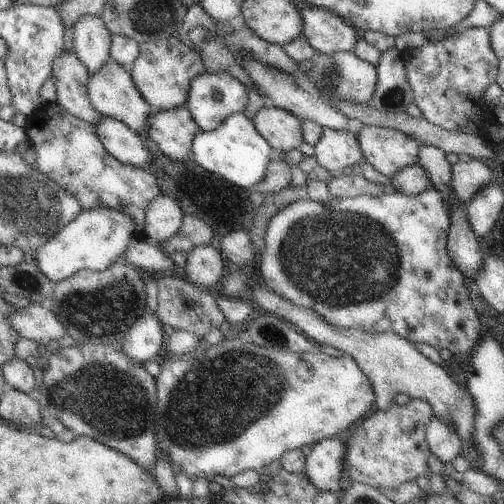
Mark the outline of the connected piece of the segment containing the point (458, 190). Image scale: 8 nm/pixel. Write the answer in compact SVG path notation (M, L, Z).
M480 160L458 161L451 166L451 187L464 204L490 181L494 181L492 172Z

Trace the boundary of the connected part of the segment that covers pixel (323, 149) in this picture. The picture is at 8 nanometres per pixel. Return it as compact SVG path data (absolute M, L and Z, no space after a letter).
M323 127L320 140L314 146L317 164L335 175L351 171L363 157L357 137L347 130Z

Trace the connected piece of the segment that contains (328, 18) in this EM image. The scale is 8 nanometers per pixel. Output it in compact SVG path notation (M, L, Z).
M317 8L300 10L303 20L301 35L318 51L328 53L352 51L358 37L354 26L332 11Z

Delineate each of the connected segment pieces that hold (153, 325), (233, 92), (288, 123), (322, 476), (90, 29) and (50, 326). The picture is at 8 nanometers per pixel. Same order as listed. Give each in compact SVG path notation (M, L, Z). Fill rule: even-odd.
M146 313L133 322L130 330L119 343L119 348L140 364L150 359L161 359L166 344L165 333L158 315Z
M204 71L190 81L185 107L190 111L200 131L214 130L231 114L242 113L248 108L251 92L235 76L224 71Z
M264 106L254 115L254 128L273 148L274 153L287 153L303 143L301 121L296 115L278 107Z
M339 437L322 439L311 447L305 460L305 473L320 492L339 493L346 449L346 442Z
M101 15L81 16L73 26L73 52L89 70L97 73L109 58L112 34Z
M47 304L34 305L17 309L10 318L11 325L19 332L21 337L36 341L37 343L50 340L60 340L67 335L63 322L50 310Z

